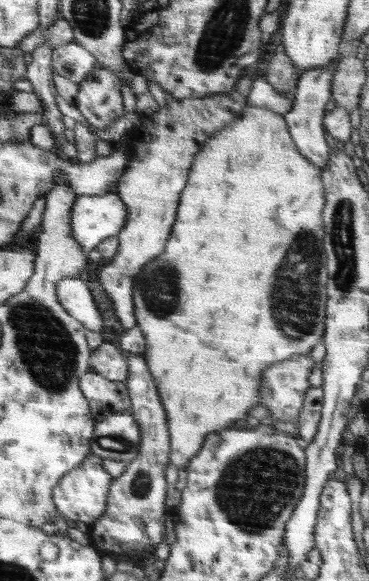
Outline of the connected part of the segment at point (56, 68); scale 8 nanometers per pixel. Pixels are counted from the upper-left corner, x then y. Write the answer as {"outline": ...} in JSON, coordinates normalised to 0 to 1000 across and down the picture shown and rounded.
{"outline":[[[190,72],[144,84],[144,124],[217,143],[241,124],[266,115],[263,100],[249,88],[211,72]]]}

